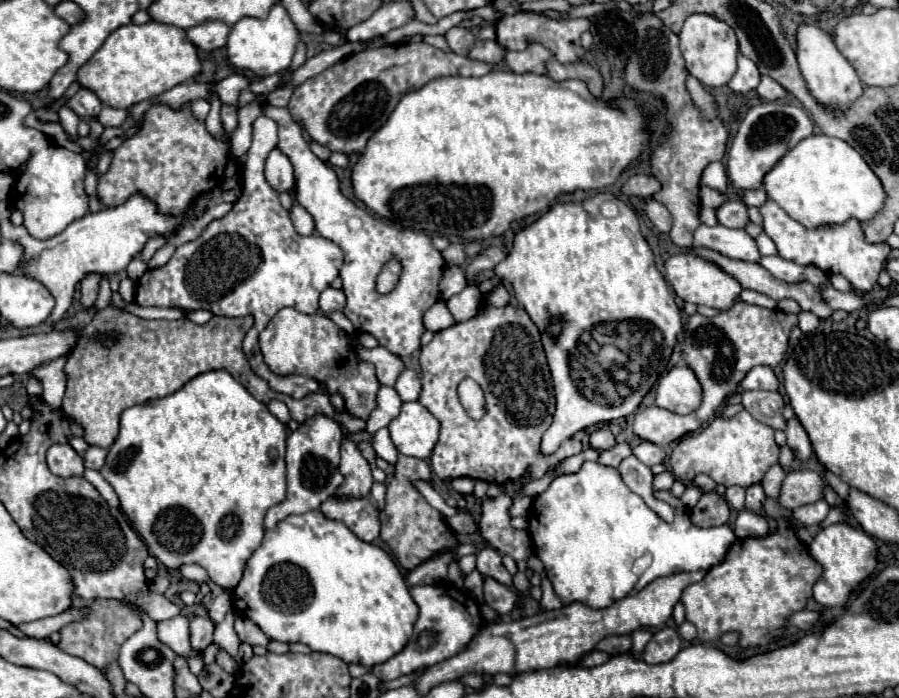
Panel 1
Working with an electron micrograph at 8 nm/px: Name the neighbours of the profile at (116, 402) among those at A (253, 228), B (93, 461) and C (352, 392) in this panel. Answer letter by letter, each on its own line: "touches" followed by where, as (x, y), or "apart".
A: touches (249, 362)
B: touches (98, 446)
C: touches (354, 416)

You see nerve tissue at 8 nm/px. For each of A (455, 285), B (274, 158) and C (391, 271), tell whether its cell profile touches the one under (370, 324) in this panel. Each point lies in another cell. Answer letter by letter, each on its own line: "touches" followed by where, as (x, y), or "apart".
A: touches (439, 282)
B: touches (291, 166)
C: touches (381, 269)

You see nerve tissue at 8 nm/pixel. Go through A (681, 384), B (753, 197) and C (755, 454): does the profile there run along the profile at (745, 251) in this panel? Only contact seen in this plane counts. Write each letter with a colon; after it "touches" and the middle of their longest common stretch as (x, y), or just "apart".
A: apart
B: apart
C: apart

